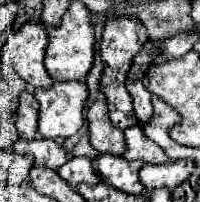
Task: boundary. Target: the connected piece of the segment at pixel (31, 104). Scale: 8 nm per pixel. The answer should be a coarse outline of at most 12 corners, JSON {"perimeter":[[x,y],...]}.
{"perimeter":[[33,89],[19,95],[17,131],[21,139],[37,137],[37,99]]}

